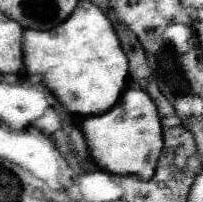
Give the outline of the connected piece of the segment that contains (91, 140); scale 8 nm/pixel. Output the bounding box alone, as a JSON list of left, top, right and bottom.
[81,88,163,180]

